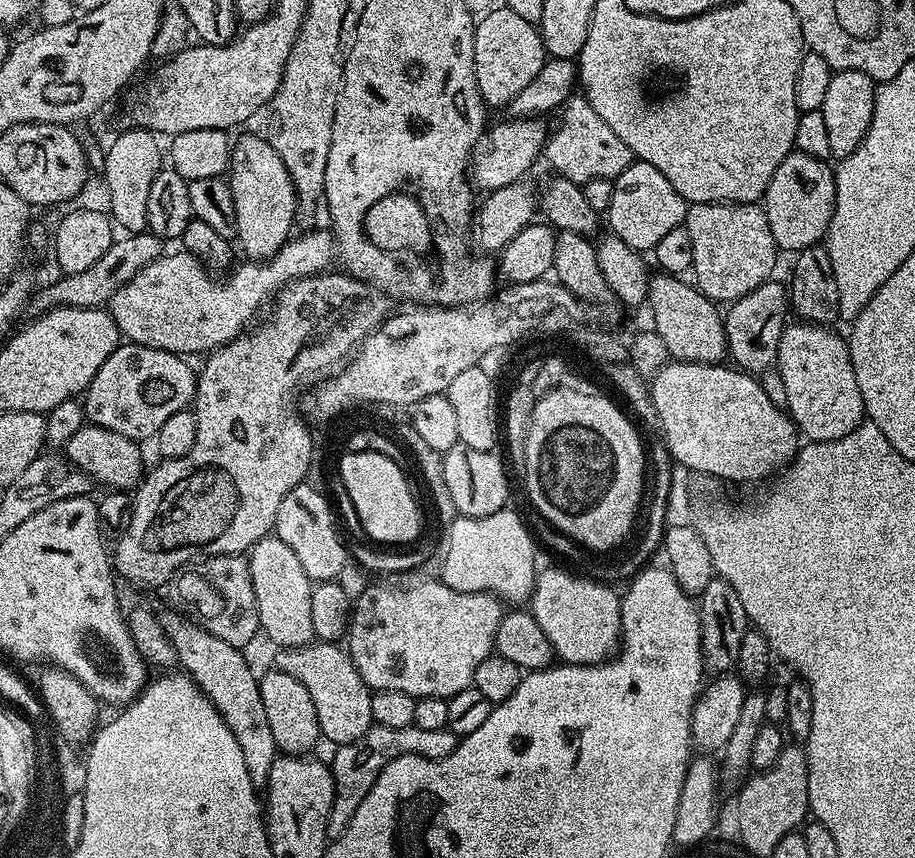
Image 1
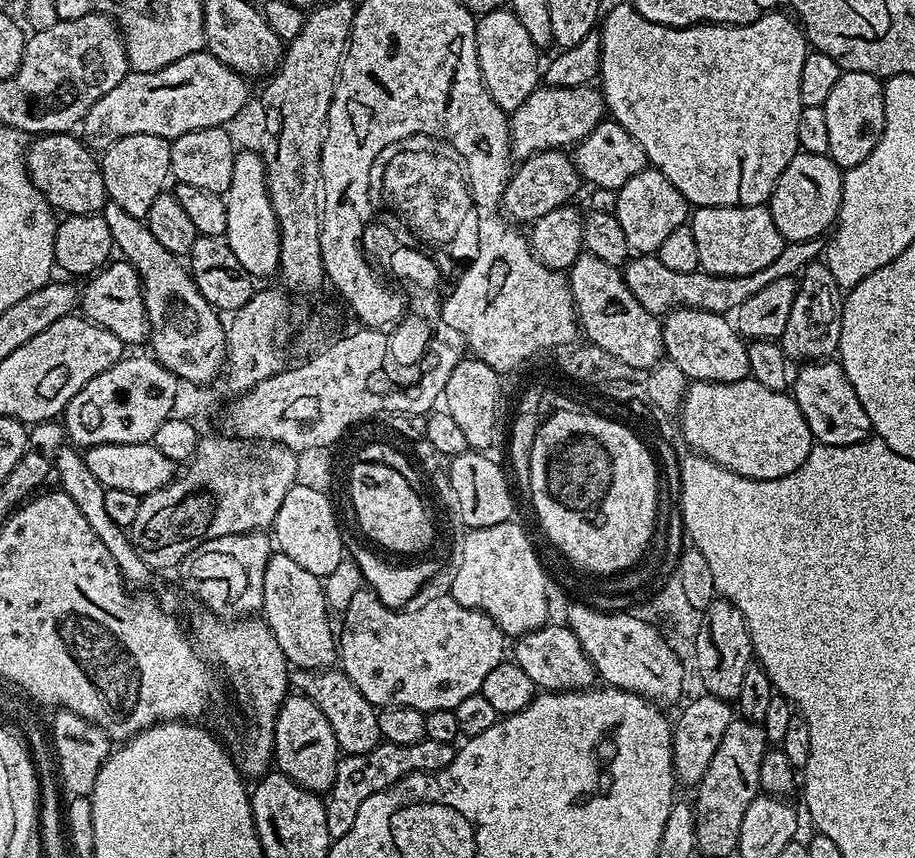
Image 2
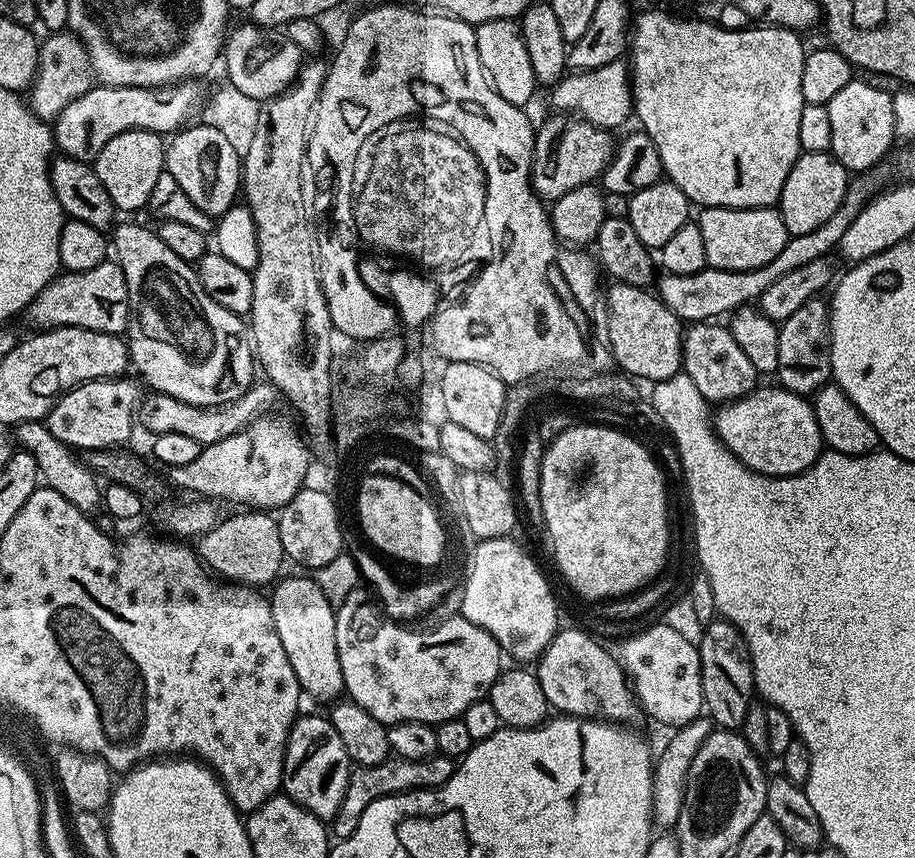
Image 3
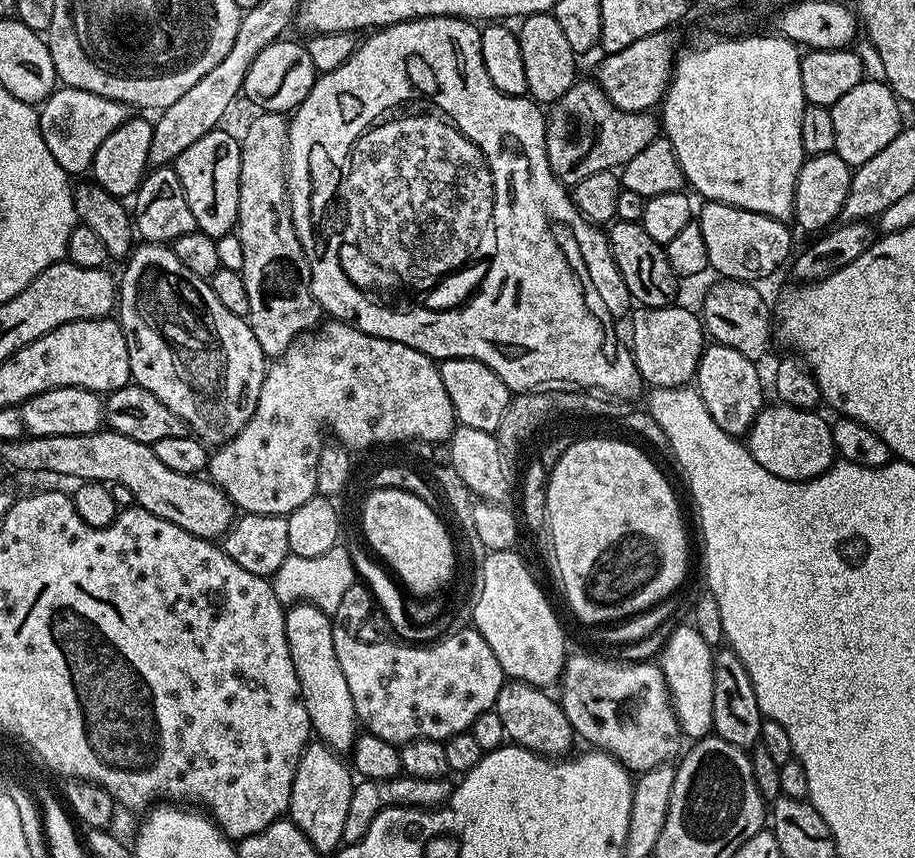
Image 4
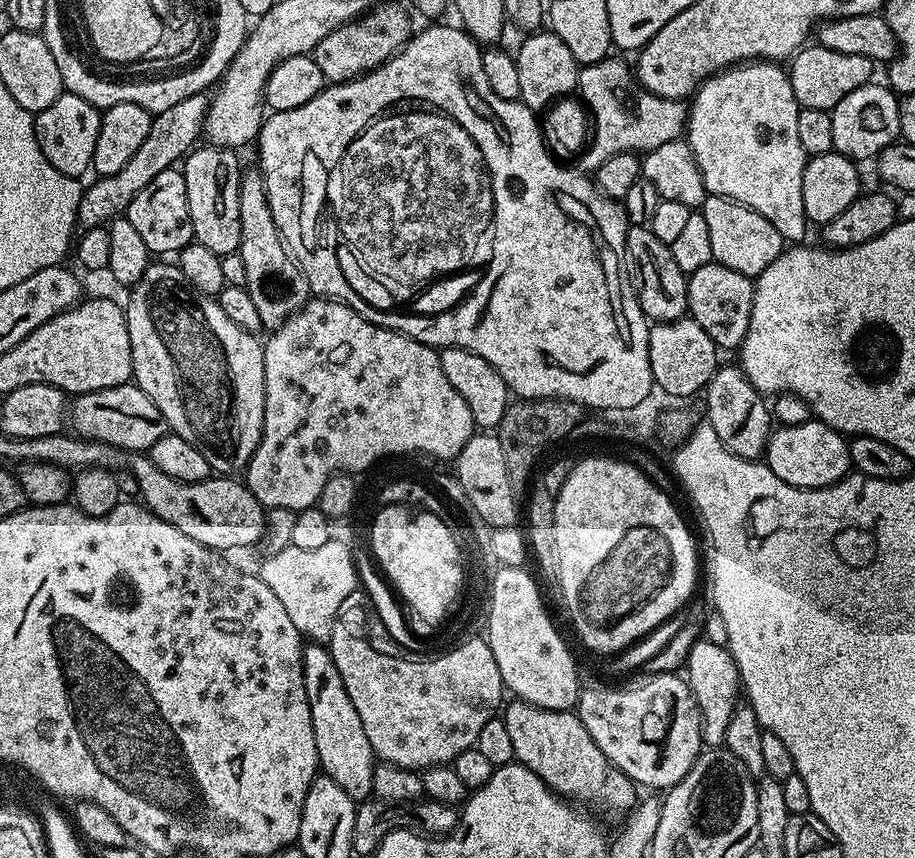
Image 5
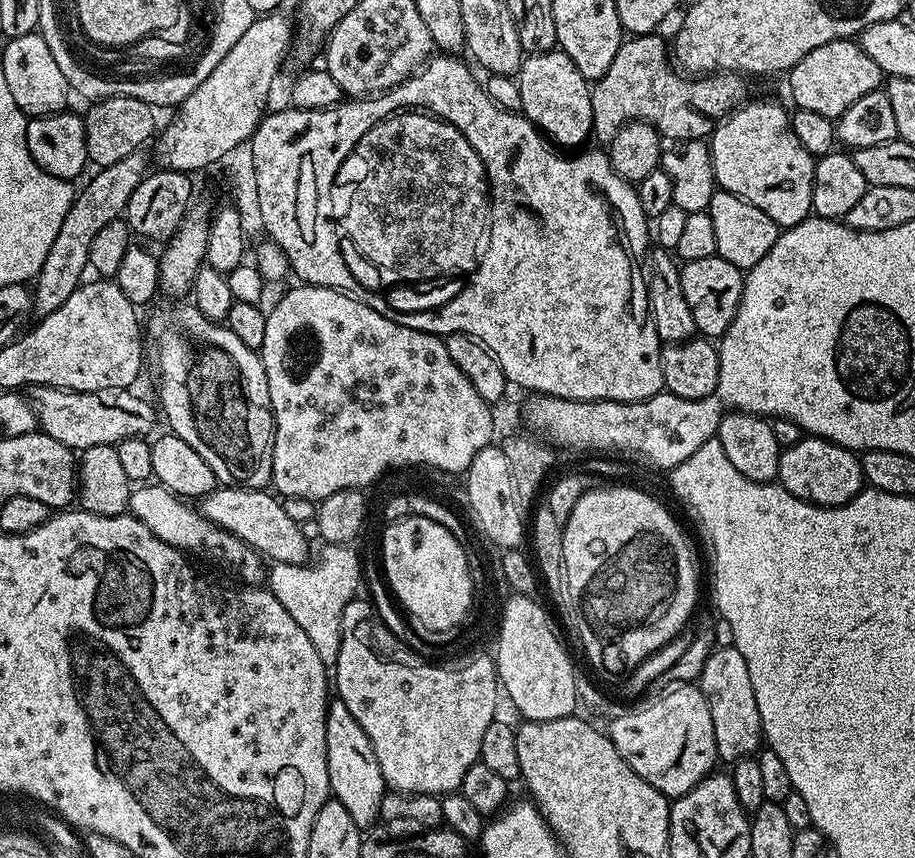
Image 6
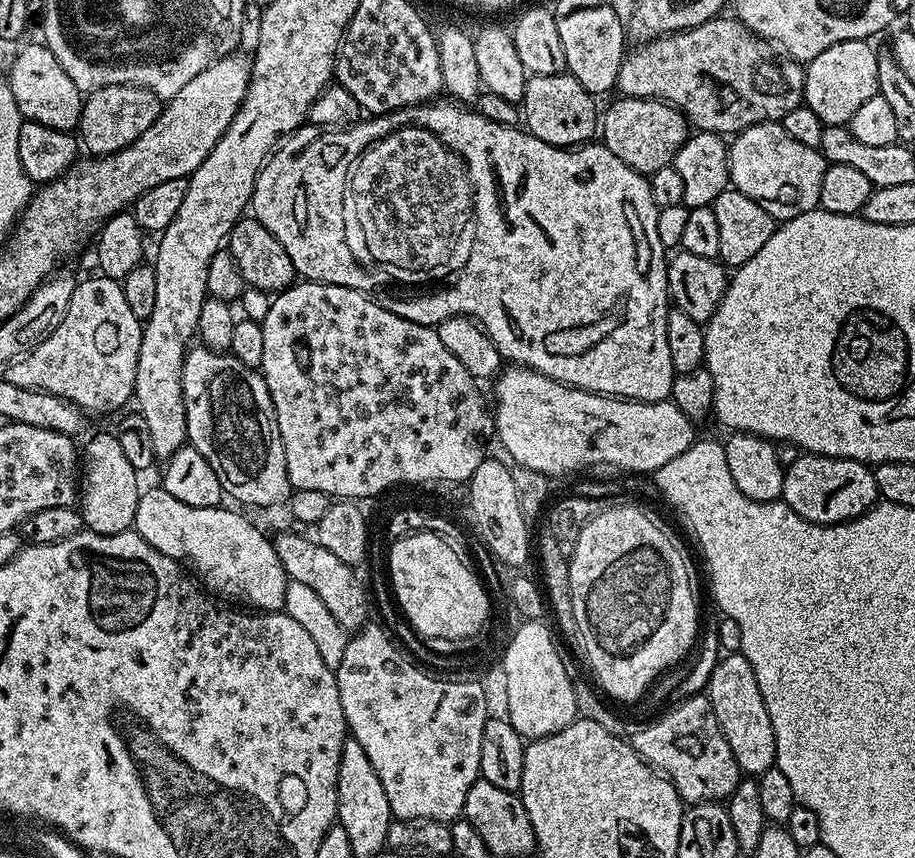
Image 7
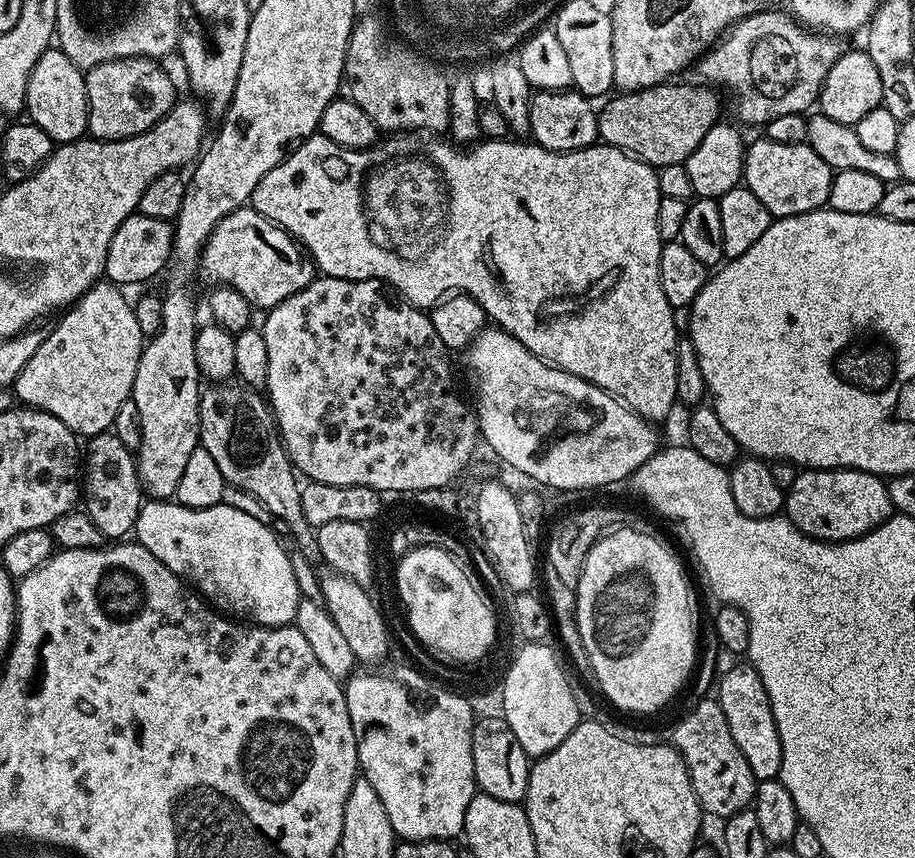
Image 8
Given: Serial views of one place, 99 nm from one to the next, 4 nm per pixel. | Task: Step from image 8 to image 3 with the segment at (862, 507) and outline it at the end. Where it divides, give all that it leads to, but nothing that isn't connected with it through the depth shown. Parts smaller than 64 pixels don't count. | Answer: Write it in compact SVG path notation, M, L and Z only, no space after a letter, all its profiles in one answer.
M757 386L747 396L729 400L727 404L717 407L714 412L714 427L719 438L747 467L764 476L797 476L805 472L817 460L822 451L822 441L816 415L811 403L803 395L789 392L781 386L763 388Z

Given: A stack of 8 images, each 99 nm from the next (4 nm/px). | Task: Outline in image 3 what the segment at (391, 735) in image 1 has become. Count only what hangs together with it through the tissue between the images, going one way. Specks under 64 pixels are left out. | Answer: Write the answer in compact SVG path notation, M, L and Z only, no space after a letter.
M437 754L426 760L389 758L378 766L353 767L346 786L346 798L342 798L342 806L338 808L338 814L330 822L331 835L336 840L350 838L350 834L354 834L354 830L358 826L358 818L362 818L362 810L366 810L366 806L370 806L370 802L383 796L393 796L395 792L410 792L413 788L442 786L454 774L456 766L457 761L453 757Z

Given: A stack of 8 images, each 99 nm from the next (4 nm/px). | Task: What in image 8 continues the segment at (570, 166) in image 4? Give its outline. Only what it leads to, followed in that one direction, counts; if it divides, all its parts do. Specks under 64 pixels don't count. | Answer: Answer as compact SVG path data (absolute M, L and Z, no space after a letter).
M787 11L784 12L756 12L745 20L744 17L737 19L736 23L715 41L699 60L695 61L697 81L720 90L728 87L729 94L736 96L735 119L741 125L763 126L782 114L807 113L808 107L811 104L813 107L819 101L820 88L824 84L826 74L830 74L830 66L834 66L836 59L842 55L841 41L837 37L813 32Z

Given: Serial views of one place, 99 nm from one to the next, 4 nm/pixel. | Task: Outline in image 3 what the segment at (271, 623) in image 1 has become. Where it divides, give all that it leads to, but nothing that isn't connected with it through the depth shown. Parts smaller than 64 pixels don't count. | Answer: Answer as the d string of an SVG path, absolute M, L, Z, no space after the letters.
M285 575L275 581L273 592L270 592L274 630L278 630L278 638L282 638L282 650L286 650L290 666L294 666L301 693L316 700L336 702L345 695L342 666L338 662L336 608L311 575L302 575L306 576Z

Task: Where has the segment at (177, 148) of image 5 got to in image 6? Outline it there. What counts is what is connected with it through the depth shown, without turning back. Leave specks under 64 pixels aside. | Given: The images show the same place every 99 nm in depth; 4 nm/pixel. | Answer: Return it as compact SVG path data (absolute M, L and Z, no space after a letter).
M141 150L126 154L122 162L99 169L95 173L97 176L84 189L81 187L77 191L76 201L70 206L66 218L62 218L58 238L54 238L54 246L50 246L50 254L46 254L46 262L42 262L42 270L34 281L34 312L37 317L43 318L58 310L58 306L62 306L62 302L66 302L66 298L70 298L70 294L80 287L85 279L84 271L87 273L90 268L90 242L98 235L98 230L102 230L102 226L125 215L130 194L138 190L149 171L150 156L146 153Z

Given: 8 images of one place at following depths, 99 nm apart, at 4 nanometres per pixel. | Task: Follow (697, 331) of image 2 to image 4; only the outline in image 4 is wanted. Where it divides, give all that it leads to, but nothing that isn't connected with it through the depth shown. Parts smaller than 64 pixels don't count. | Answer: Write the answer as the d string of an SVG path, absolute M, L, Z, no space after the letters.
M709 343L698 362L698 370L694 387L700 393L702 402L706 402L706 410L710 410L710 418L726 430L726 434L740 438L747 433L754 418L765 407L764 384L760 381L757 365L750 358L738 354L738 350L730 350L730 346Z

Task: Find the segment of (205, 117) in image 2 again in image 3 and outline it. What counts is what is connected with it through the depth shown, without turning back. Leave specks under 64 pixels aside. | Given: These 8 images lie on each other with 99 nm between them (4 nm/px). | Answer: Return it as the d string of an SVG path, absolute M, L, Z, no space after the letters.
M195 79L160 88L142 86L93 86L70 102L54 120L54 144L63 155L75 160L95 161L96 155L118 134L126 130L150 130L172 134L185 127L200 108L204 92Z

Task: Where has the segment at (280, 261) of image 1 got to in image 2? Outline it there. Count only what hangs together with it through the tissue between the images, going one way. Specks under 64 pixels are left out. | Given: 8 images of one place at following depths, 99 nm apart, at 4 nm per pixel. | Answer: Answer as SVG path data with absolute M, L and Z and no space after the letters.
M116 258L87 281L78 296L78 308L84 319L110 330L126 346L149 339L148 315L144 305L144 291L136 267L123 258Z

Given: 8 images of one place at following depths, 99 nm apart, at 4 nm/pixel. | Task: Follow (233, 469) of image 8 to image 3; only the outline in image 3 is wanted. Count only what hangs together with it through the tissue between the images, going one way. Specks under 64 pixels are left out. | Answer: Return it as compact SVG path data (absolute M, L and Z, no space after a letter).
M121 222L113 227L110 244L120 269L124 271L128 291L130 319L126 343L128 359L134 372L136 368L135 375L145 385L148 383L153 393L161 392L190 406L217 408L219 404L231 404L246 394L246 390L254 383L254 348L245 321L230 310L218 306L218 302L214 302L214 298L202 290L202 282L196 276L195 267L167 249L155 229L150 230L134 222Z

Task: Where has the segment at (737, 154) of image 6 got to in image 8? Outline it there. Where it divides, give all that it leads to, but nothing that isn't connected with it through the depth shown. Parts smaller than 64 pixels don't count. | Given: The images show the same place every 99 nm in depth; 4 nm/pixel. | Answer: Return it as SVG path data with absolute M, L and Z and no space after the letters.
M767 138L759 139L747 145L744 154L743 187L749 188L754 198L758 198L758 202L762 202L762 206L766 206L766 210L776 218L806 214L815 208L825 207L834 169L826 166L826 162L822 162L822 158L814 154L807 142L783 144Z

